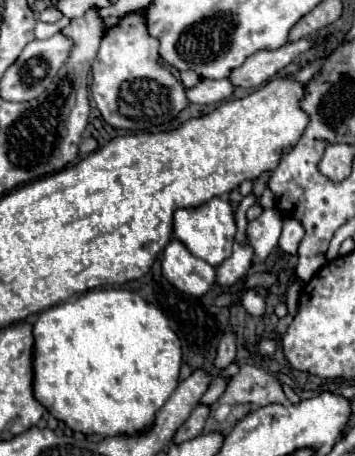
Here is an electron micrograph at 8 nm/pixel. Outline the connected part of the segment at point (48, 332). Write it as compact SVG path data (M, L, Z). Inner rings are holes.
M94 289L74 301L54 305L34 323L34 395L72 431L110 435L138 435L154 423L154 415L178 385L182 349L164 313L126 289Z

